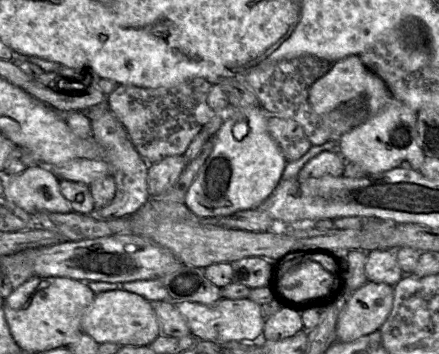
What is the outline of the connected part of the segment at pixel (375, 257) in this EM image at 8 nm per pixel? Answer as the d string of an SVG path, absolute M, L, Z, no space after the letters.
M392 250L367 252L365 273L368 281L395 286L403 277L403 271Z

